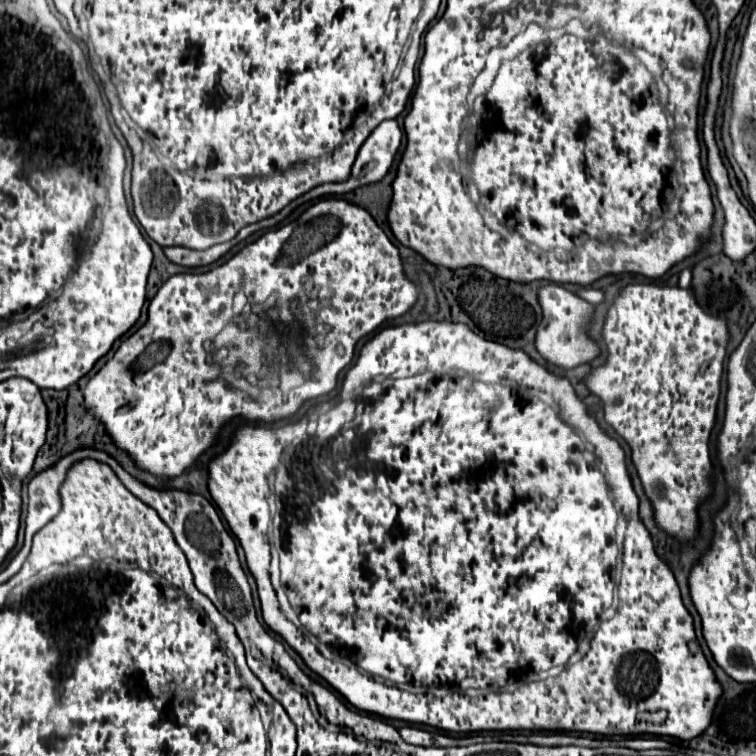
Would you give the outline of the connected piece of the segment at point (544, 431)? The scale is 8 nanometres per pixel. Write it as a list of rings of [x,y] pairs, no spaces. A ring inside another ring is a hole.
[[[426,320],[426,322],[418,322],[418,324],[402,324],[402,326],[400,326],[400,332],[398,332],[398,326],[388,326],[388,328],[384,328],[384,330],[380,330],[380,332],[378,332],[378,334],[376,334],[376,336],[374,336],[374,338],[372,338],[372,340],[368,340],[368,342],[366,342],[366,344],[364,344],[364,346],[362,346],[362,350],[360,350],[360,354],[358,354],[358,360],[356,360],[356,364],[354,364],[354,366],[352,366],[352,368],[350,368],[350,370],[348,370],[348,372],[346,372],[346,376],[344,376],[344,382],[342,382],[342,390],[340,390],[340,398],[339,398],[339,396],[337,396],[337,397],[334,397],[334,398],[332,398],[332,400],[329,400],[329,401],[325,401],[325,402],[324,402],[324,403],[323,403],[323,402],[321,402],[321,403],[320,403],[320,404],[318,404],[318,405],[317,405],[317,406],[315,406],[315,407],[313,407],[313,408],[312,408],[312,409],[310,409],[310,410],[309,410],[309,412],[308,412],[308,413],[307,413],[307,414],[306,414],[306,415],[303,415],[303,416],[302,416],[302,417],[299,417],[299,418],[297,418],[297,419],[295,419],[295,421],[291,421],[291,422],[290,422],[290,423],[289,423],[289,424],[287,424],[287,425],[285,425],[285,426],[282,426],[282,428],[273,428],[273,427],[265,427],[265,428],[264,428],[264,426],[248,426],[248,424],[244,424],[244,426],[238,426],[238,428],[236,428],[236,430],[234,430],[234,432],[232,432],[232,436],[230,436],[230,446],[228,446],[228,448],[226,448],[226,450],[224,450],[224,452],[220,452],[220,454],[218,454],[218,456],[214,456],[214,458],[212,458],[212,462],[210,462],[210,464],[208,464],[208,490],[210,490],[210,496],[212,496],[212,500],[214,500],[214,502],[216,502],[216,506],[218,506],[218,508],[220,508],[220,512],[222,512],[222,514],[224,514],[224,518],[226,518],[226,522],[228,522],[228,526],[230,526],[230,530],[232,530],[232,534],[234,534],[234,536],[236,536],[236,538],[238,538],[238,540],[240,540],[240,546],[242,546],[242,550],[244,550],[244,554],[246,554],[246,566],[248,566],[248,570],[250,570],[250,574],[252,574],[252,576],[254,576],[254,580],[256,580],[256,586],[258,586],[258,598],[260,598],[260,604],[262,604],[262,618],[264,618],[264,622],[266,622],[266,624],[268,624],[268,626],[270,626],[270,630],[272,630],[272,632],[276,632],[276,634],[278,634],[278,636],[282,636],[282,638],[284,638],[284,640],[286,640],[286,642],[288,642],[288,644],[290,644],[290,648],[294,648],[294,650],[296,650],[296,652],[298,652],[298,654],[300,654],[300,658],[302,658],[302,660],[304,660],[304,664],[306,664],[306,666],[308,666],[308,668],[310,668],[310,670],[312,670],[312,672],[316,672],[316,674],[318,674],[318,676],[320,676],[320,678],[324,678],[324,680],[326,680],[326,682],[328,682],[328,684],[330,684],[330,686],[332,686],[332,688],[334,688],[334,690],[336,690],[336,692],[340,692],[340,694],[342,694],[342,696],[344,696],[344,698],[346,698],[346,700],[348,700],[348,702],[350,702],[350,704],[352,704],[352,706],[354,706],[354,708],[358,708],[358,710],[362,710],[362,712],[370,712],[370,714],[378,714],[378,716],[382,716],[382,718],[392,718],[392,720],[402,720],[402,722],[410,722],[410,724],[426,724],[426,726],[432,726],[432,728],[438,728],[438,730],[446,730],[446,732],[494,732],[494,730],[534,730],[534,732],[540,732],[540,730],[548,730],[548,732],[592,732],[592,734],[602,734],[602,736],[616,736],[616,734],[624,734],[624,736],[638,736],[638,734],[652,734],[652,736],[670,736],[670,738],[680,738],[680,740],[692,740],[692,738],[696,738],[696,736],[700,736],[700,734],[702,734],[702,732],[704,732],[704,730],[706,730],[706,728],[708,728],[708,726],[710,726],[710,724],[712,724],[712,718],[714,718],[714,708],[716,708],[716,704],[718,704],[718,700],[720,700],[720,696],[722,696],[722,686],[720,686],[720,684],[718,684],[718,680],[716,680],[716,676],[714,676],[714,672],[712,672],[712,668],[710,668],[710,664],[708,664],[708,660],[706,660],[706,656],[704,656],[704,652],[702,652],[702,648],[700,648],[700,644],[698,644],[698,640],[696,640],[696,634],[694,634],[694,626],[692,626],[692,616],[690,616],[690,614],[688,614],[688,610],[686,610],[686,608],[684,608],[684,604],[682,604],[682,598],[680,598],[680,590],[678,590],[678,582],[676,582],[676,578],[674,578],[674,574],[672,574],[672,570],[670,570],[670,568],[668,568],[668,566],[666,566],[666,562],[664,562],[664,560],[662,560],[662,558],[660,558],[660,556],[658,556],[658,554],[656,554],[656,550],[654,550],[654,544],[652,544],[652,538],[650,538],[650,532],[648,532],[648,530],[646,530],[646,528],[644,528],[644,524],[642,524],[642,520],[640,520],[640,516],[639,516],[639,498],[638,498],[638,496],[637,496],[637,494],[636,494],[636,492],[634,492],[634,488],[632,488],[632,480],[630,480],[630,474],[628,474],[628,468],[626,468],[626,454],[624,454],[624,450],[622,450],[622,446],[620,446],[620,444],[618,444],[618,442],[616,442],[616,440],[614,440],[614,438],[610,438],[610,436],[608,436],[608,434],[606,434],[606,432],[604,432],[604,430],[602,430],[602,428],[600,428],[600,424],[598,424],[598,422],[596,422],[596,418],[594,418],[594,416],[590,416],[590,414],[588,414],[588,410],[586,410],[586,404],[584,404],[584,402],[582,402],[582,400],[580,400],[580,398],[578,398],[578,396],[576,396],[576,392],[574,392],[574,388],[572,388],[572,384],[570,384],[570,380],[568,380],[568,378],[564,378],[564,376],[556,376],[556,374],[552,374],[552,372],[550,372],[550,370],[546,370],[546,368],[544,368],[544,366],[540,366],[540,364],[538,364],[538,362],[534,362],[534,360],[532,360],[532,358],[530,358],[530,356],[528,356],[528,354],[526,354],[526,352],[524,352],[524,350],[514,350],[514,348],[508,348],[508,346],[500,346],[500,344],[498,344],[498,342],[490,342],[490,340],[484,340],[484,338],[482,338],[482,336],[478,336],[478,334],[476,334],[476,332],[472,332],[472,330],[470,330],[470,328],[468,328],[468,326],[464,326],[464,324],[458,324],[458,322],[436,322],[436,320]],[[382,376],[384,376],[384,378],[386,378],[386,380],[384,380],[384,382],[378,382],[378,384],[372,384],[372,386],[370,386],[370,388],[372,388],[372,392],[374,392],[374,394],[372,394],[372,396],[368,396],[368,398],[356,398],[356,401],[352,401],[352,402],[345,402],[345,401],[344,401],[344,400],[340,400],[340,398],[354,398],[354,396],[356,396],[356,394],[360,394],[360,392],[362,392],[362,390],[364,390],[364,386],[366,386],[366,384],[368,384],[368,382],[374,382],[374,380],[376,380],[376,378],[382,378]],[[378,394],[384,394],[384,400],[382,400],[382,402],[380,402],[380,400],[378,400],[378,402],[376,402],[376,400],[374,400],[374,398],[376,398],[376,396],[378,396]],[[376,414],[378,414],[378,418],[380,418],[380,416],[384,416],[384,424],[386,424],[386,428],[384,428],[384,430],[386,430],[386,432],[384,432],[384,434],[376,434]],[[358,438],[366,438],[366,456],[364,456],[364,458],[362,458],[362,462],[360,462],[360,466],[358,466],[358,468],[356,468],[356,462],[354,462],[354,460],[356,460],[356,458],[358,458],[358,450],[356,450],[356,448],[354,448],[354,442],[356,442],[356,440],[358,440]],[[510,444],[514,444],[514,446],[522,446],[522,452],[514,452],[514,454],[518,454],[518,456],[510,456]],[[369,552],[376,552],[376,564],[365,564],[365,561],[366,561],[366,555],[367,555],[367,554],[368,554],[368,553],[369,553]],[[614,589],[616,589],[616,590],[617,590],[617,592],[618,592],[618,599],[619,599],[619,602],[618,602],[618,610],[616,610],[616,616],[614,616],[614,618],[612,618],[612,620],[610,620],[610,622],[602,622],[602,626],[600,626],[600,628],[598,628],[598,632],[596,632],[596,636],[594,636],[594,640],[592,640],[592,646],[590,646],[590,650],[588,650],[588,654],[586,654],[586,656],[584,656],[584,658],[582,658],[582,660],[580,660],[580,662],[576,662],[576,666],[570,666],[570,668],[564,668],[564,670],[562,670],[562,674],[558,674],[558,676],[556,676],[556,678],[548,678],[548,680],[544,680],[544,682],[530,682],[530,684],[526,684],[526,682],[524,682],[524,684],[522,684],[522,686],[518,686],[518,688],[516,688],[516,690],[514,690],[514,692],[506,692],[506,690],[502,690],[502,688],[506,688],[506,686],[508,686],[508,684],[510,684],[510,682],[512,682],[512,678],[514,678],[514,676],[516,676],[516,674],[518,674],[518,672],[544,672],[544,670],[548,670],[548,668],[552,668],[552,666],[558,666],[558,664],[566,664],[566,662],[568,662],[568,658],[570,658],[570,656],[572,656],[572,654],[574,654],[574,652],[576,652],[576,650],[578,650],[578,643],[579,643],[579,642],[580,642],[580,640],[582,640],[582,638],[579,638],[579,637],[580,637],[580,635],[579,635],[579,632],[580,632],[580,630],[579,630],[579,629],[578,629],[578,628],[577,628],[577,627],[576,627],[576,626],[580,626],[580,628],[582,628],[582,630],[584,630],[584,638],[586,638],[586,632],[588,632],[588,630],[592,630],[592,628],[594,628],[594,626],[596,626],[596,624],[598,624],[598,616],[600,616],[600,612],[602,612],[602,610],[606,610],[606,608],[610,608],[610,604],[612,604],[612,590],[614,590]],[[297,616],[298,616],[298,618],[300,618],[300,624],[302,624],[302,630],[304,630],[304,632],[306,632],[306,634],[308,634],[308,636],[313,636],[313,637],[314,637],[314,642],[326,642],[326,643],[327,643],[327,645],[328,645],[328,646],[329,646],[329,647],[330,647],[330,648],[332,648],[332,650],[334,650],[334,652],[338,652],[338,654],[340,654],[340,656],[342,656],[342,658],[348,658],[348,660],[350,660],[350,662],[354,662],[354,666],[346,666],[346,664],[344,664],[344,662],[334,662],[334,660],[328,660],[328,658],[324,658],[324,656],[322,656],[322,654],[320,654],[320,652],[318,652],[318,648],[316,648],[316,644],[312,644],[312,640],[308,640],[308,636],[304,636],[304,634],[302,634],[302,632],[300,632],[300,627],[299,627],[299,626],[298,626],[298,625],[297,625],[297,624],[296,624],[296,625],[295,625],[295,626],[294,626],[294,624],[292,624],[292,622],[290,622],[290,620],[286,620],[286,618],[287,618],[287,619],[288,619],[288,618],[296,618],[296,619],[298,619],[298,618],[297,618]]]

